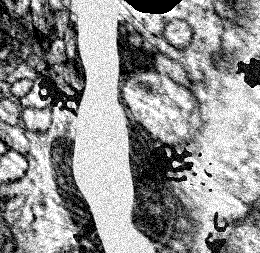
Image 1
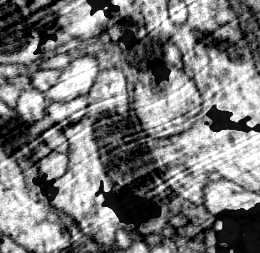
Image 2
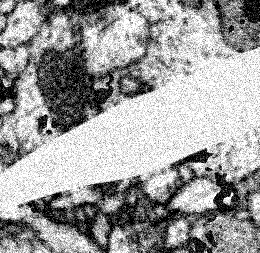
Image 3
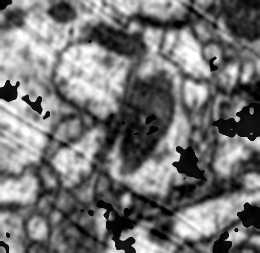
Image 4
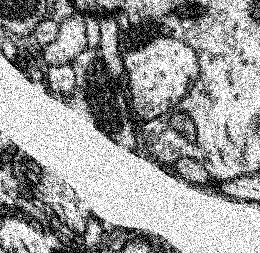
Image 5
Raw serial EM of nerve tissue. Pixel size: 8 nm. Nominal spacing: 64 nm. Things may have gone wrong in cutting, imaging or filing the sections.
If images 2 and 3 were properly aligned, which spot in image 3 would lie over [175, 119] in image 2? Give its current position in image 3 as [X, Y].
[124, 51]

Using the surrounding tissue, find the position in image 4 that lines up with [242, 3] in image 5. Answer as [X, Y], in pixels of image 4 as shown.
[26, 4]

